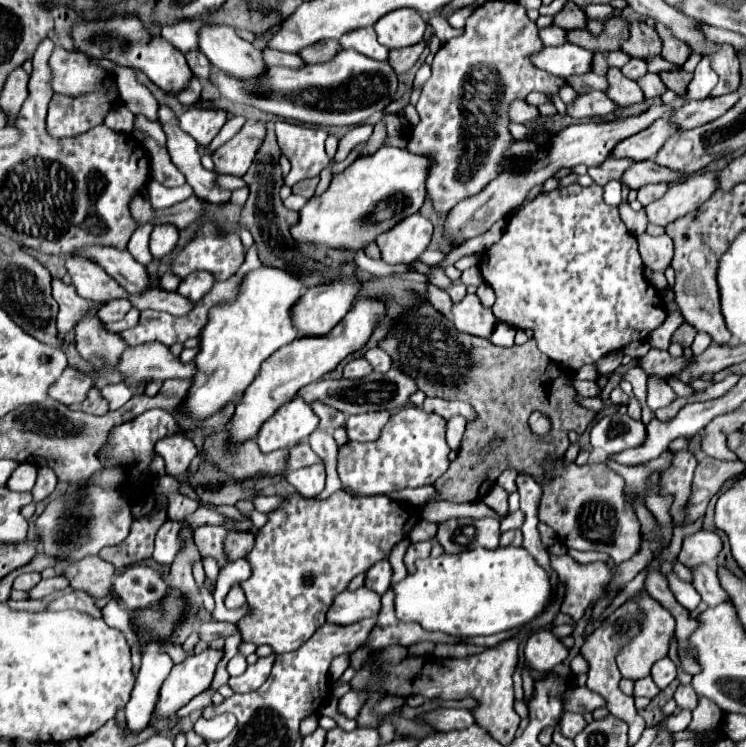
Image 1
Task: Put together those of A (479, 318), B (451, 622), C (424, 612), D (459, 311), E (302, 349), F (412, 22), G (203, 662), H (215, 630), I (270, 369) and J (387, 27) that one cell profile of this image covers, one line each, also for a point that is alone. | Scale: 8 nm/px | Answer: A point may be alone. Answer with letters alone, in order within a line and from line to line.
A D
B C
E I
F J
G
H

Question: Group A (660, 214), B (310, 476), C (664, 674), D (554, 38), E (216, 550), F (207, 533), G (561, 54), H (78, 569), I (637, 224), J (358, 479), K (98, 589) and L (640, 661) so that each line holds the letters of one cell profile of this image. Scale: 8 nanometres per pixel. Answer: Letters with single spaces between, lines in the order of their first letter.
A
B
C
D
E F
G
H K
I
J
L

